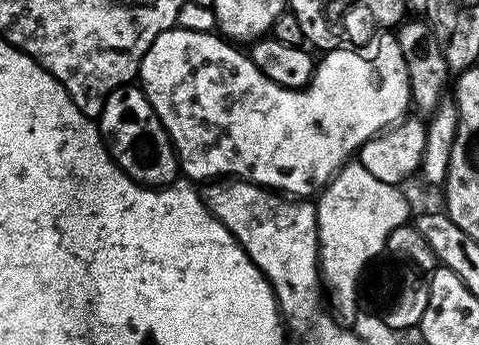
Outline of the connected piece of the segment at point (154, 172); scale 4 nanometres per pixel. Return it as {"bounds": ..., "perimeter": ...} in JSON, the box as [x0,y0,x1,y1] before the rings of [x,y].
{"bounds":[99,84,179,188],"perimeter":[[[130,84],[115,88],[106,96],[99,119],[101,139],[118,168],[131,175],[136,182],[150,188],[172,186],[178,181],[179,167],[173,142],[167,136],[155,108],[141,91],[140,85]]]}

